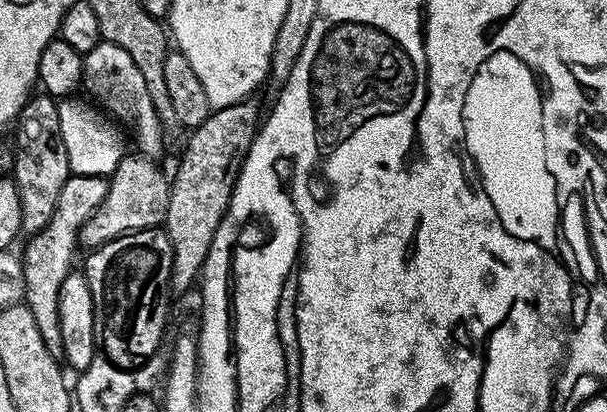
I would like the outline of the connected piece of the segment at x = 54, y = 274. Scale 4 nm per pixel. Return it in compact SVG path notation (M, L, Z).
M75 173L64 183L60 191L60 199L56 199L56 211L52 211L52 219L39 233L33 234L26 245L26 250L21 250L22 266L24 267L24 303L28 311L32 311L32 319L36 319L36 327L44 338L44 347L56 358L62 357L62 340L60 339L60 287L64 287L64 279L75 268L74 252L79 252L78 232L84 223L93 215L94 209L104 203L104 195L108 195L109 180L96 175L80 175Z

